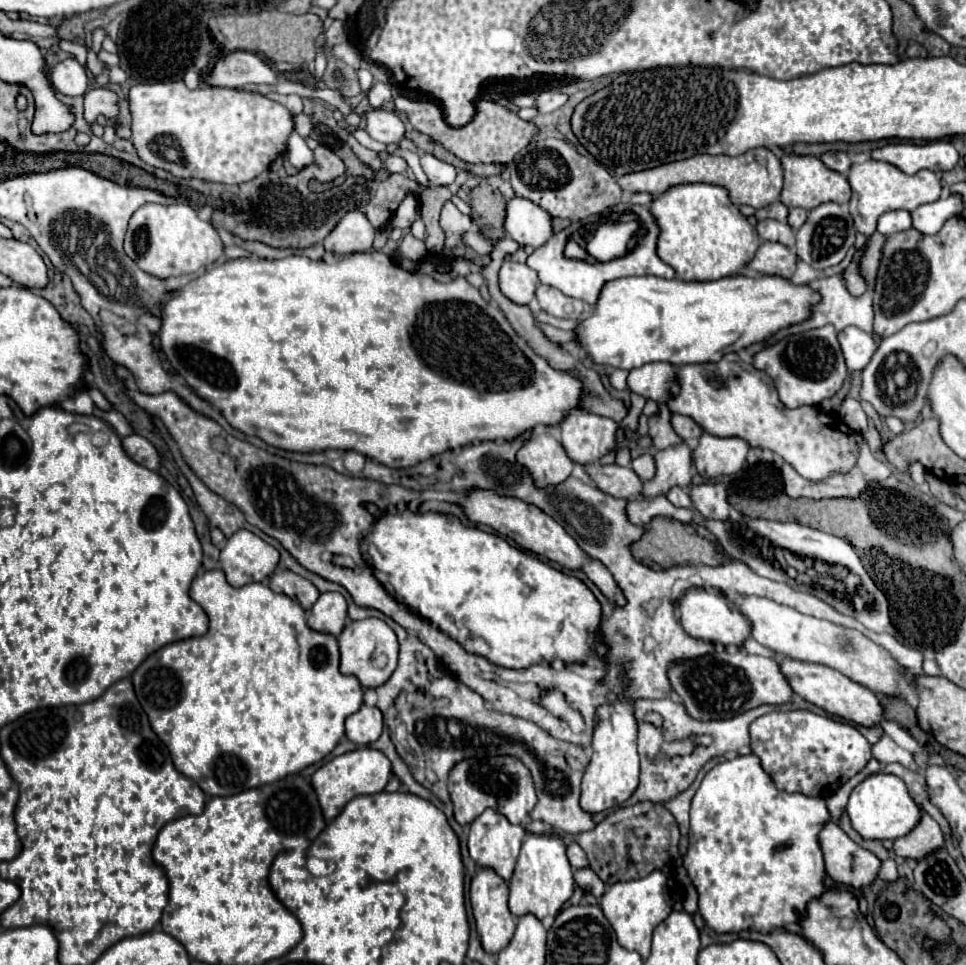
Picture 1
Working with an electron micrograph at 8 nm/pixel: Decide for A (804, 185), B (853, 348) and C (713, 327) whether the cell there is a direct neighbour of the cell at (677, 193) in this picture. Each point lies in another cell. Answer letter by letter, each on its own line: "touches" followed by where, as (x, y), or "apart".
A: apart
B: apart
C: touches (707, 280)

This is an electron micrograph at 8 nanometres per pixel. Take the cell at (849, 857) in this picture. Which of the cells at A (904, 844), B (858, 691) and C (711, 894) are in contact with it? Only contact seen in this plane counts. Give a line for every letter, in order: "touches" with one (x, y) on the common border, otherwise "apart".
A: apart
B: apart
C: touches (820, 847)

